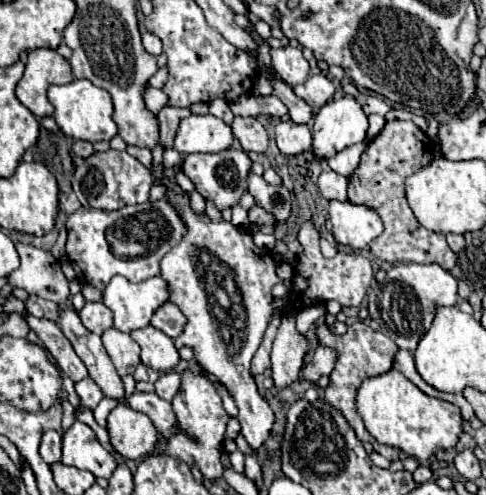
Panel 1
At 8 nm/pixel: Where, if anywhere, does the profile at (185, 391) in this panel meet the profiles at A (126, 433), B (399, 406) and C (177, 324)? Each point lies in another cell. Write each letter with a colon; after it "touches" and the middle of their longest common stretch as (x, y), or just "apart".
A: touches (157, 444)
B: apart
C: apart

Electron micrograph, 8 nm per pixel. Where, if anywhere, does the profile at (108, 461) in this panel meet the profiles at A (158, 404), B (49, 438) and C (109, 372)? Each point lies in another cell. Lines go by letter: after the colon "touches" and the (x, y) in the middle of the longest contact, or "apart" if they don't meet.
A: apart
B: touches (61, 447)
C: apart

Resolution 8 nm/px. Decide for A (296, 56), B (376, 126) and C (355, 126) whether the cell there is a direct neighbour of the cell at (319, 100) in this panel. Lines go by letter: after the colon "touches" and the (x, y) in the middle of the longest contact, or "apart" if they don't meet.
A: touches (303, 82)
B: apart
C: touches (324, 103)

